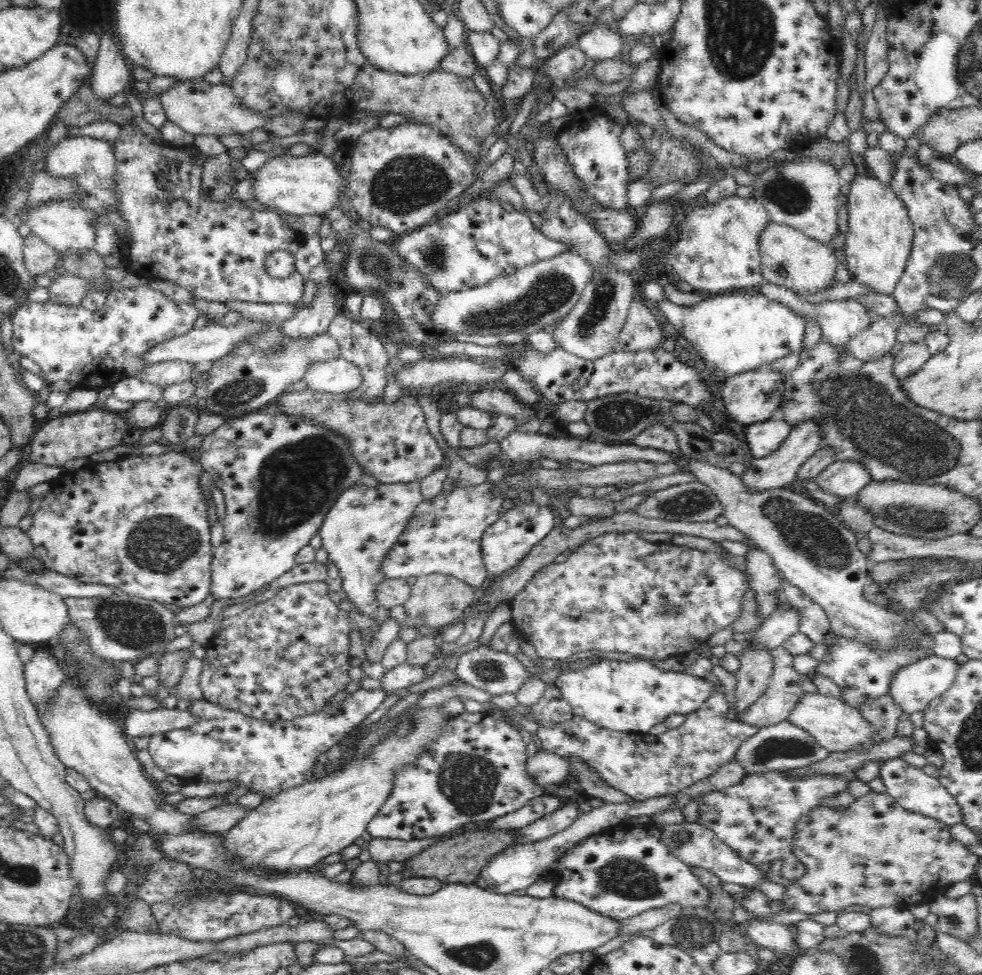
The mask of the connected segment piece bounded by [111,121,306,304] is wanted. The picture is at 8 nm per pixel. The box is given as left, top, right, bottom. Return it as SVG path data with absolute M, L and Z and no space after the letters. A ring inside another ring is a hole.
M132 121L121 126L120 137L112 144L115 152L116 197L120 204L117 212L128 227L127 235L120 240L121 264L148 280L169 280L184 286L194 298L221 302L242 301L268 304L300 304L304 294L306 279L294 271L290 276L272 277L266 271L267 256L277 250L295 254L301 242L296 231L286 226L282 214L268 209L256 210L244 207L241 200L233 197L222 202L209 200L202 191L202 166L208 156L202 154L194 145L176 147L156 143L145 136L142 128Z

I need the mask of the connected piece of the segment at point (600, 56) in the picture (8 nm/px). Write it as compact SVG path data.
M596 23L590 30L578 37L578 47L586 57L594 61L618 60L623 48L624 39L612 27Z

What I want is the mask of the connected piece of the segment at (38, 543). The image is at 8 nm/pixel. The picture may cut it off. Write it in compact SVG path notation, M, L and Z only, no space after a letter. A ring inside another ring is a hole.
M170 449L160 455L134 455L118 457L114 461L91 463L78 470L62 469L60 476L49 482L50 490L43 497L42 506L33 515L33 524L27 534L36 548L38 558L46 568L60 575L84 584L95 584L115 587L118 591L136 596L140 599L156 600L160 603L180 605L187 608L201 604L210 593L212 581L213 550L211 546L210 522L208 522L208 505L204 501L204 493L200 489L200 475L204 467L198 459L182 449Z

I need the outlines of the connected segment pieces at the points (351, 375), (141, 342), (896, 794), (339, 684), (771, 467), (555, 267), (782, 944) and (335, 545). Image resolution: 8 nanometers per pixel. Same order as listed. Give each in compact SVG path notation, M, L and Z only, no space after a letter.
M340 356L310 363L303 380L310 390L338 394L360 389L363 376L355 364Z
M147 284L110 291L102 308L96 311L90 311L82 305L25 301L11 316L14 334L10 347L15 357L22 354L38 364L48 383L68 380L71 384L68 390L70 393L75 389L86 388L98 390L102 394L108 386L112 387L116 382L134 377L140 370L144 370L146 365L150 365L144 364L145 350L190 332L199 315L198 307L192 303L175 303L160 290L154 290Z
M894 757L881 766L879 777L886 786L885 792L896 799L898 804L904 807L905 810L923 816L930 816L947 825L962 823L963 815L956 799L950 795L938 779L929 776L921 768L906 763L901 757Z
M328 581L292 584L292 586L286 586L286 588L278 590L275 598L264 600L260 604L246 608L241 614L225 618L221 622L214 638L208 644L207 651L205 652L206 655L200 661L202 664L202 674L200 675L199 686L203 692L204 700L217 703L226 709L240 711L246 716L267 721L294 720L299 716L308 716L324 709L326 702L330 702L330 699L335 694L338 694L340 690L344 690L352 682L349 674L351 669L350 644L352 644L352 640L350 640L350 632L352 632L352 626L350 625L350 618L346 615L347 612L341 610L330 599L328 585Z
M806 420L806 423L791 426L790 434L782 442L782 446L771 455L763 459L749 457L746 462L745 471L741 474L742 484L747 484L750 492L764 492L770 488L782 488L795 480L797 470L818 449L820 449L821 430L817 422Z
M564 251L548 260L539 260L514 273L502 274L490 280L488 284L447 293L436 303L435 309L429 314L434 329L442 334L461 333L465 335L506 335L512 332L532 335L546 326L557 325L558 322L574 308L584 292L589 280L593 277L593 268L583 256L571 251Z
M757 917L747 920L747 934L761 948L768 948L777 956L788 955L793 958L804 955L804 949L794 940L792 932L785 924L760 922Z
M361 482L337 496L320 528L322 545L329 555L329 560L339 569L343 579L343 591L357 607L356 612L369 616L380 625L390 618L390 610L378 605L376 586L386 577L382 573L382 562L392 552L400 534L407 528L408 521L423 501L420 482L390 483L370 488Z

